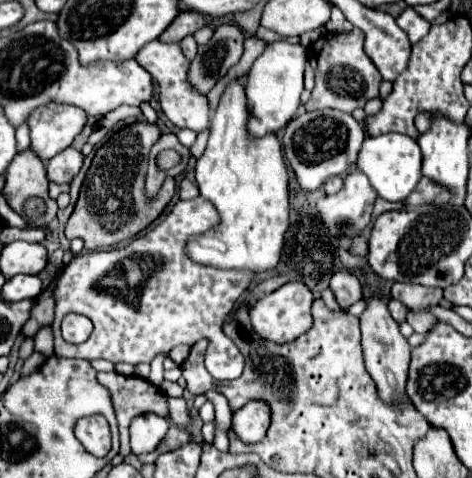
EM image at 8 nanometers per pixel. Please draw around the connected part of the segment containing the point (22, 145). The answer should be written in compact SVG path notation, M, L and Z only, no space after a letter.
M23 123L16 130L16 138L17 138L17 150L18 152L26 150L30 145L30 137L29 137L29 126L27 123Z

